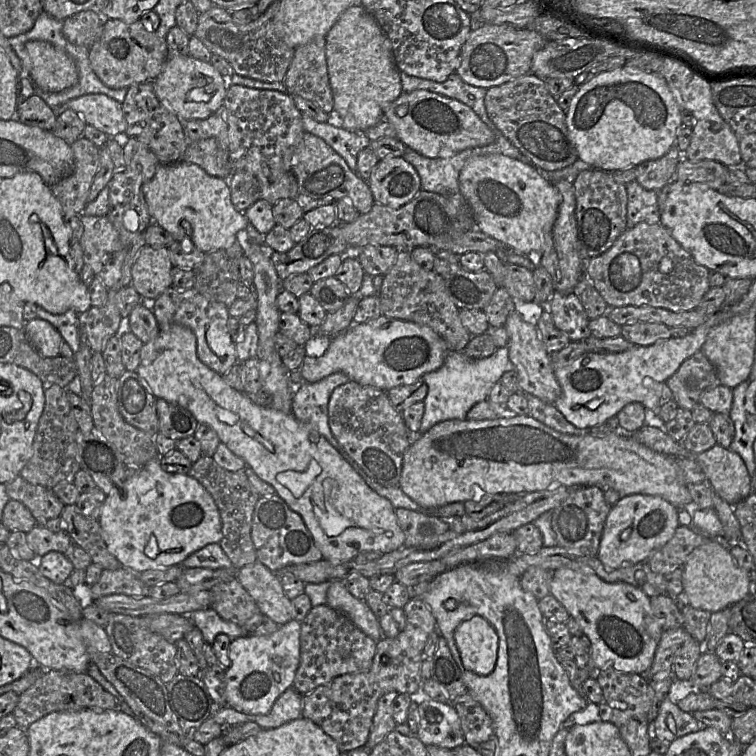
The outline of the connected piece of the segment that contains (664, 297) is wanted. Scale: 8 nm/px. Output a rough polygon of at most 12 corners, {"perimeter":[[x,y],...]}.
{"perimeter":[[660,223],[585,274],[609,307],[694,310],[709,270]]}

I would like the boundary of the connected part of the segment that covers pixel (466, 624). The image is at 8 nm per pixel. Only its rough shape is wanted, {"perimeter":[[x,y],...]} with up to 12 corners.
{"perimeter":[[475,615],[455,630],[466,669],[494,670],[499,637]]}

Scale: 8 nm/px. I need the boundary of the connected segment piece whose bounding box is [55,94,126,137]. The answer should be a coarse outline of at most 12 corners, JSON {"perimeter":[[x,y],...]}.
{"perimeter":[[87,94],[55,109],[75,111],[108,137],[126,130],[122,103]]}

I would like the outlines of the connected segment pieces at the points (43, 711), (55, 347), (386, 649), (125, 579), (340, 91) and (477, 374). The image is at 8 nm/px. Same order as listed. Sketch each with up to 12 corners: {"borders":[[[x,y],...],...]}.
{"borders":[[[47,671],[12,713],[24,731],[52,712],[118,709],[87,673]],[[35,318],[23,329],[44,357],[60,355],[64,339],[51,323]],[[422,598],[370,669],[303,695],[302,717],[341,752],[366,745],[379,698],[422,688],[436,619]],[[126,567],[103,569],[93,600],[122,594],[147,597],[150,587]],[[360,3],[325,42],[330,118],[365,132],[403,93],[391,43]],[[508,347],[474,359],[449,352],[427,385],[418,437],[465,420],[515,370]]]}

